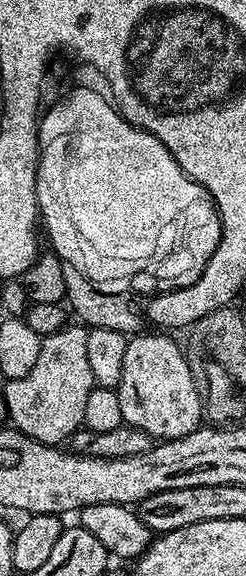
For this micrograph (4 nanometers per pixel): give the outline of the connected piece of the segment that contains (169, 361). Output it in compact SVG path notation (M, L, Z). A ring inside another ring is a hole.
M158 330L131 335L124 350L124 374L116 389L123 425L144 430L158 442L192 434L204 420L199 381L194 381L194 372L181 346L170 336L173 335Z

